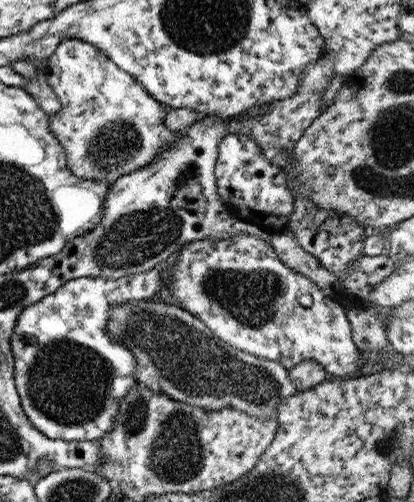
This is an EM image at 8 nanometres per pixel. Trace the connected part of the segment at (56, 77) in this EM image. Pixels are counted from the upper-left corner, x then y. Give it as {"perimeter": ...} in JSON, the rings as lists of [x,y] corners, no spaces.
{"perimeter":[[[64,38],[47,58],[45,74],[61,102],[60,114],[49,116],[50,126],[55,137],[64,145],[67,168],[76,176],[96,179],[110,187],[125,174],[155,161],[181,135],[181,131],[170,130],[163,123],[172,110],[170,106],[158,102],[134,77],[84,39]]]}

